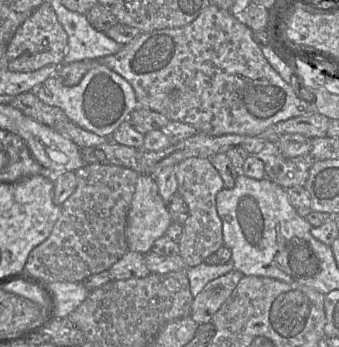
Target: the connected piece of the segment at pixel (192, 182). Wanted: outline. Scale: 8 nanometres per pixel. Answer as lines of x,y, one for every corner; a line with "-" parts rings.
191,157
175,165
178,193
188,207
179,254
186,267
195,267
224,245
222,221
216,207
216,196
225,188
224,182
208,158

